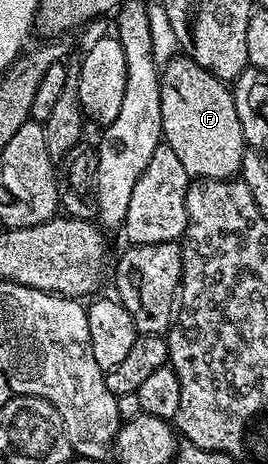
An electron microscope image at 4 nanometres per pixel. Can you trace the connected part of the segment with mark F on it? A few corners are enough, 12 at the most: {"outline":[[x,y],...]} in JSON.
{"outline":[[190,56],[159,77],[163,140],[188,177],[240,175],[232,89]]}

